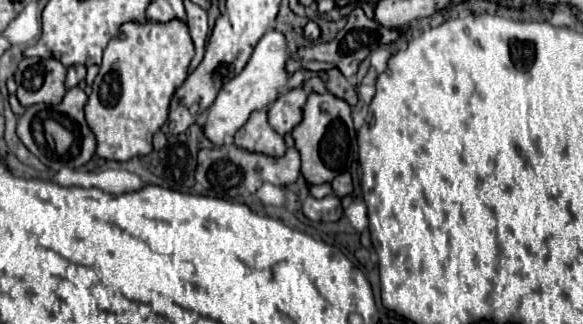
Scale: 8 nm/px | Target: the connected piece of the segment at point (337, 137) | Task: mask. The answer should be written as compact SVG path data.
M309 94L307 104L303 106L303 120L293 128L291 136L301 154L301 174L309 184L333 182L335 176L349 168L349 158L353 164L351 108L345 100L339 100L333 94Z

